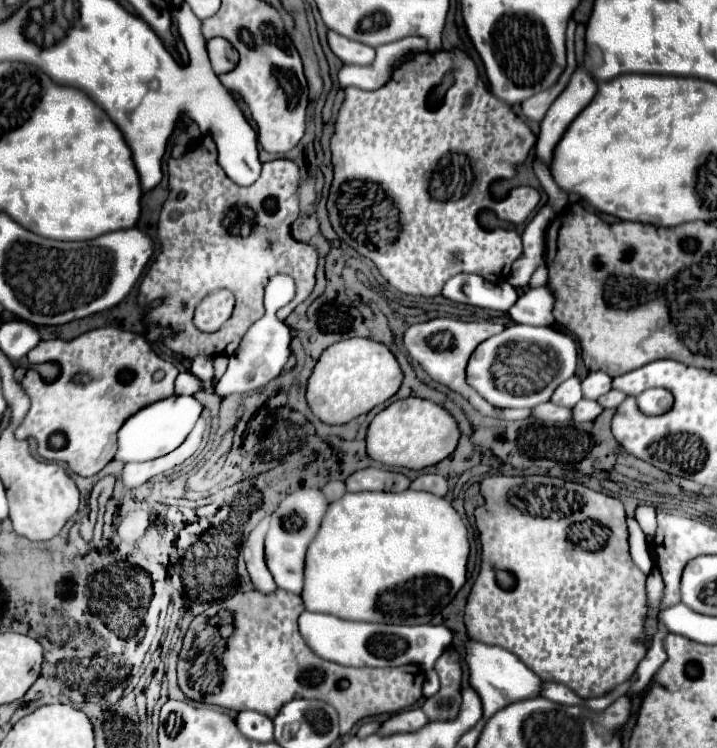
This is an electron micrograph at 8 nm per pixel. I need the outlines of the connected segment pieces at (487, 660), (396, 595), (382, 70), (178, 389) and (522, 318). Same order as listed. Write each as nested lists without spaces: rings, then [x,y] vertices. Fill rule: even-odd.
[[[471,639],[465,645],[465,653],[467,653],[465,661],[469,667],[469,683],[483,701],[483,717],[485,719],[495,715],[505,705],[539,695],[541,679],[535,677],[535,673],[531,673],[513,653],[507,653],[507,649],[495,647],[495,645],[485,645],[481,641]]]
[[[413,489],[401,493],[345,493],[343,499],[329,505],[315,543],[309,545],[307,581],[301,597],[307,611],[329,613],[339,619],[425,625],[465,585],[467,557],[467,527],[447,499]]]
[[[405,37],[395,43],[381,45],[377,49],[377,57],[371,65],[345,65],[339,71],[339,83],[341,87],[361,87],[367,91],[381,89],[391,79],[391,73],[405,63],[407,59],[413,59],[417,53],[427,51],[427,41],[421,37]]]
[[[185,371],[175,381],[175,393],[177,395],[195,395],[195,393],[199,393],[199,391],[203,391],[203,389],[207,389],[210,386],[212,386],[211,381],[201,381],[195,375]]]
[[[547,285],[529,287],[525,295],[521,295],[511,307],[511,319],[523,325],[553,325],[553,305],[555,295]]]

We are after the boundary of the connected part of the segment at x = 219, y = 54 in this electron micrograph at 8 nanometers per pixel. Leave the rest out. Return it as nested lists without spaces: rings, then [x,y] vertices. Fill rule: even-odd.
[[[223,37],[209,39],[207,41],[207,51],[209,51],[209,59],[211,59],[211,65],[213,65],[213,71],[217,75],[233,71],[237,61],[239,61],[239,55],[237,55],[235,47]]]

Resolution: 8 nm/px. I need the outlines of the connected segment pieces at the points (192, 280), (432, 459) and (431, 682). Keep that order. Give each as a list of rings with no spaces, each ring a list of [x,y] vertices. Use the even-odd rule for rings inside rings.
[[[208,134],[203,135],[183,159],[169,159],[169,197],[159,217],[163,249],[143,277],[137,299],[139,305],[147,305],[153,299],[163,301],[147,313],[145,321],[177,331],[175,339],[165,343],[171,351],[183,357],[195,357],[199,353],[227,355],[229,351],[233,355],[247,329],[265,313],[263,289],[271,275],[289,273],[297,283],[295,299],[277,311],[281,321],[313,293],[319,253],[315,247],[291,237],[291,223],[299,217],[297,187],[299,167],[289,159],[265,163],[261,177],[251,187],[235,185],[219,167],[216,145]],[[267,199],[277,201],[275,211],[263,207]],[[225,289],[233,291],[237,299],[233,325],[225,325],[225,329],[219,327],[217,331],[195,329],[197,325],[191,323],[195,324],[195,301],[201,301],[211,291],[221,293]]]
[[[409,397],[391,403],[371,421],[367,431],[367,453],[383,465],[423,469],[447,459],[457,449],[459,437],[457,421],[445,407],[427,399]]]
[[[429,671],[429,673],[427,673],[427,681],[425,681],[425,685],[423,685],[423,693],[425,693],[425,697],[431,697],[431,695],[435,695],[437,691],[439,691],[439,677],[437,677],[435,671]]]

